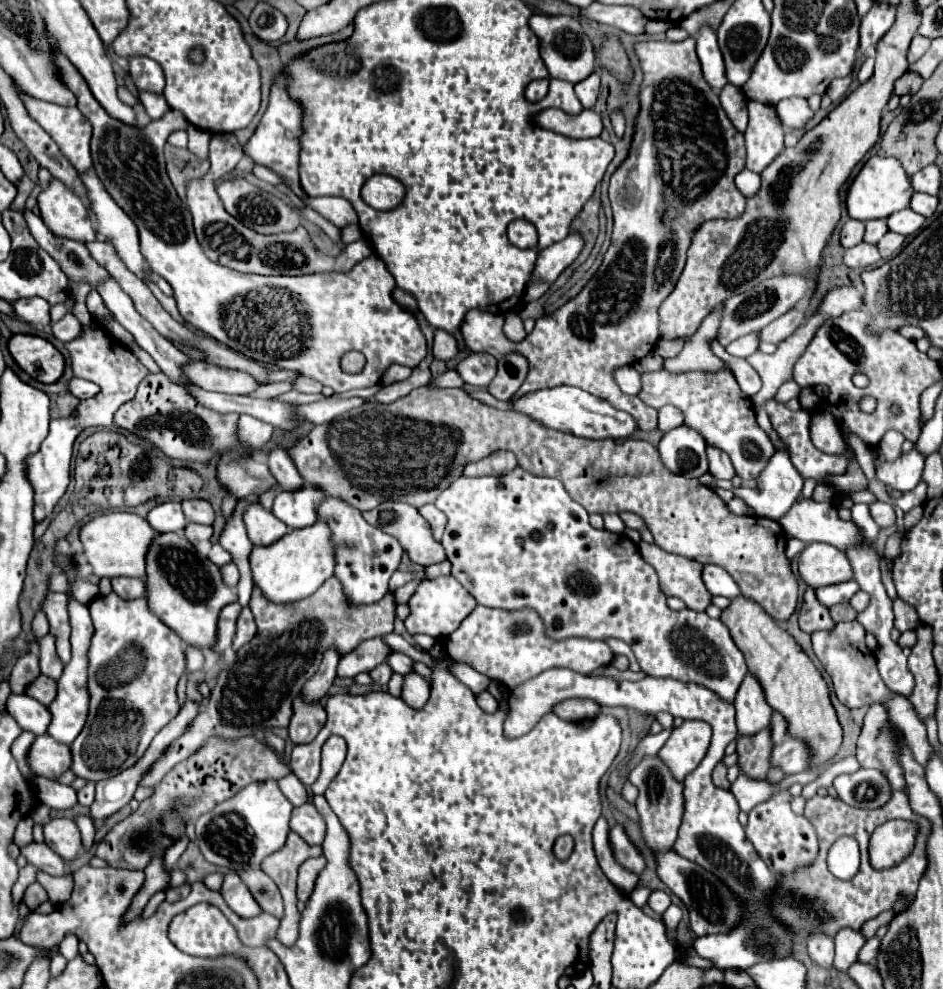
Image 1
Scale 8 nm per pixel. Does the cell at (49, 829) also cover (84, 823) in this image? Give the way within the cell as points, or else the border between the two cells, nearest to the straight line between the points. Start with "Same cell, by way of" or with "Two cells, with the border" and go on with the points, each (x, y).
Two cells, with the border (73, 819), (73, 821), (76, 823), (76, 826), (79, 828), (84, 848)

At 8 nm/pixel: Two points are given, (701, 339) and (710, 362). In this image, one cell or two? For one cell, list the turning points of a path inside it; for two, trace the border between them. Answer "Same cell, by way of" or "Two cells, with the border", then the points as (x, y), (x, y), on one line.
Same cell, by way of (700, 351)

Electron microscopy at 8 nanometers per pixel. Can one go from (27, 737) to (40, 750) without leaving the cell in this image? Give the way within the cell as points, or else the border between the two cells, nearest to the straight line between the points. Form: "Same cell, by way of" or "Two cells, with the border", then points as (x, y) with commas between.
Two cells, with the border (35, 777), (35, 774), (30, 770), (30, 767), (26, 764), (26, 756), (28, 750), (30, 749), (30, 746), (34, 743), (36, 736)

